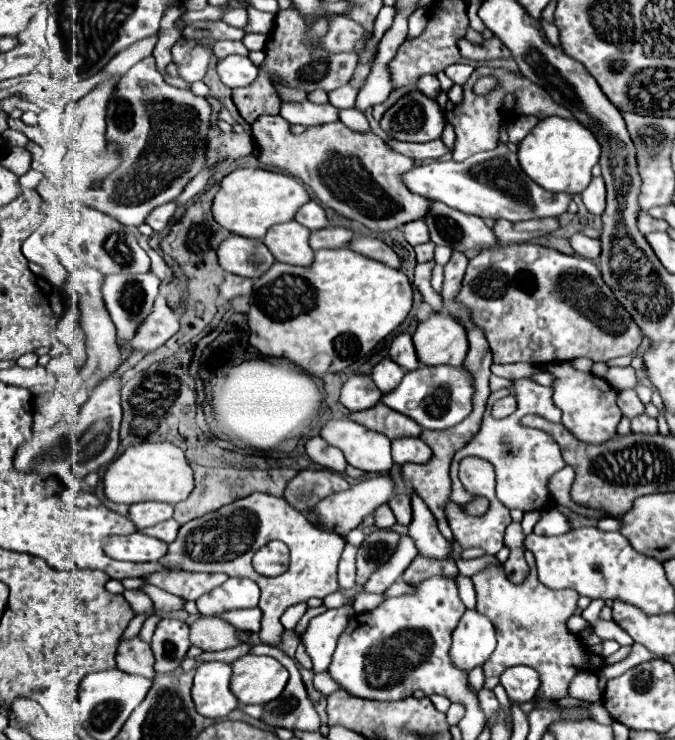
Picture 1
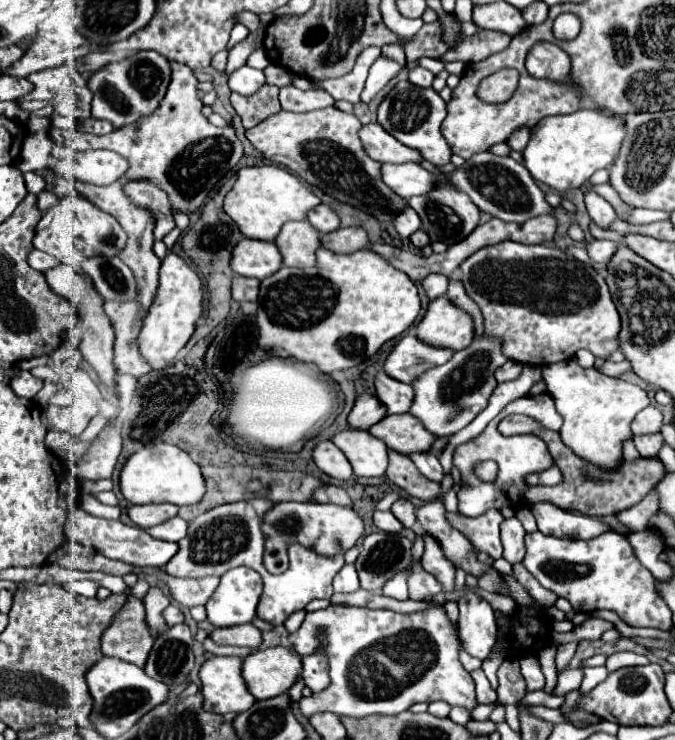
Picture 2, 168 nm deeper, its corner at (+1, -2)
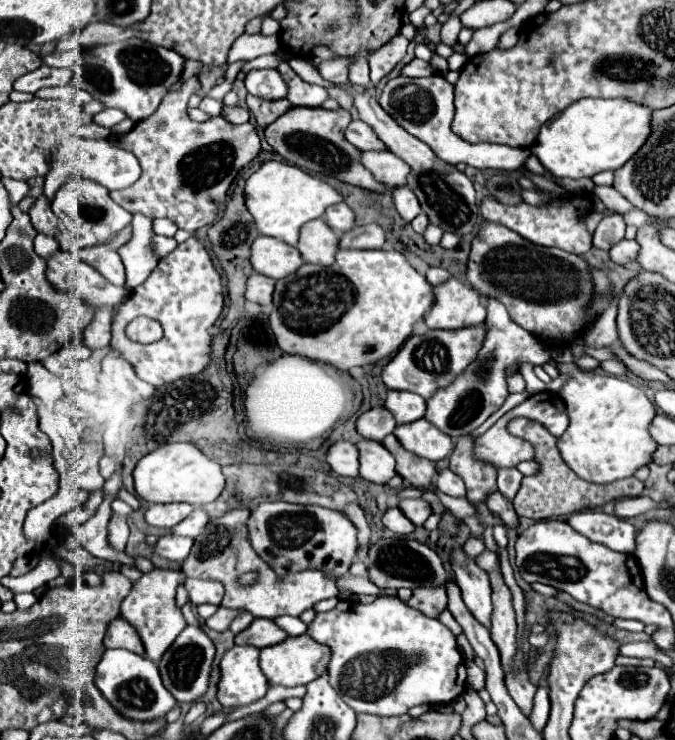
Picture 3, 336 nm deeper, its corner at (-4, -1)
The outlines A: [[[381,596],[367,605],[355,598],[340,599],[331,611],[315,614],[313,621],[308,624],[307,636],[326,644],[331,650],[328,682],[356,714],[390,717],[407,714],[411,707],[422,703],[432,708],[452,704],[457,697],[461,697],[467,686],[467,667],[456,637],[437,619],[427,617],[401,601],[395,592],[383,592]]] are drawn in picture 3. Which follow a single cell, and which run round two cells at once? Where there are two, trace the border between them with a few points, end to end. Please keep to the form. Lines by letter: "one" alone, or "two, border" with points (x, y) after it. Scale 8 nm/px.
A: one

